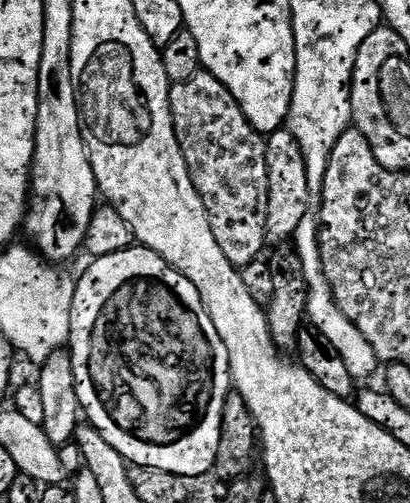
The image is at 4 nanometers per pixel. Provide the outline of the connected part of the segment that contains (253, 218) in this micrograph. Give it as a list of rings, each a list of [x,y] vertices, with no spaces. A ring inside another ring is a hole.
[[[208,71],[171,84],[171,112],[177,141],[193,185],[205,205],[213,237],[234,267],[245,268],[264,254],[269,217],[267,141],[249,125],[241,105]]]

